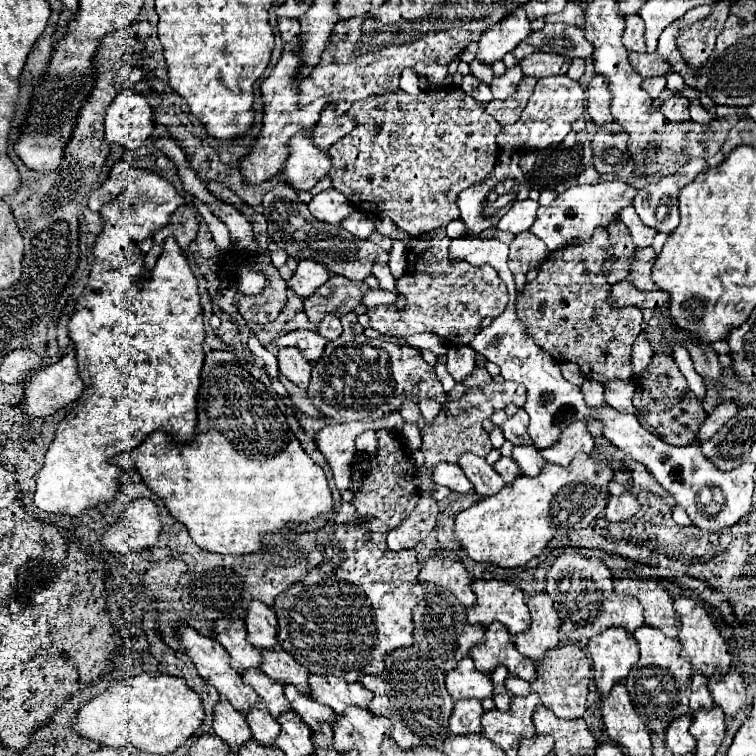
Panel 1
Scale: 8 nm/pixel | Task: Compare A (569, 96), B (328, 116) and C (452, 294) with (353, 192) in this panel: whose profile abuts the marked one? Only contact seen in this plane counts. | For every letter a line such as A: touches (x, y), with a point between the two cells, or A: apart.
A: touches (495, 139)
B: touches (346, 133)
C: touches (427, 231)

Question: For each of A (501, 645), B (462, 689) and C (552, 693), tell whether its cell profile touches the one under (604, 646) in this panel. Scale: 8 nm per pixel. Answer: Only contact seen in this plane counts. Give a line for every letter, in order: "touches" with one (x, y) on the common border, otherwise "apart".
A: apart
B: apart
C: touches (591, 663)

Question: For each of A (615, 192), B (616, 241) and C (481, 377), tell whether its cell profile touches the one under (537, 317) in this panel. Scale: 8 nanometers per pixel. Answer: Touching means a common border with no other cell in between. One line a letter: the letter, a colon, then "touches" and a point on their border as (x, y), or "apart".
A: touches (580, 243)
B: touches (605, 257)
C: apart

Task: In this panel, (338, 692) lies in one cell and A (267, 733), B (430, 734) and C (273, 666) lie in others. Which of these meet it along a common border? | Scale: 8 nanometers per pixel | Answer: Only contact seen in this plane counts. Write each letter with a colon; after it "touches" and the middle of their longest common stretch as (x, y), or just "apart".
A: apart
B: touches (367, 689)
C: touches (308, 683)

